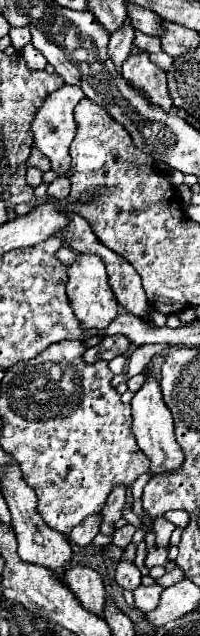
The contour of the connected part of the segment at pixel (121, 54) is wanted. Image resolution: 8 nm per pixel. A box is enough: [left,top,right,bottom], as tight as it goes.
[108,20,134,72]

